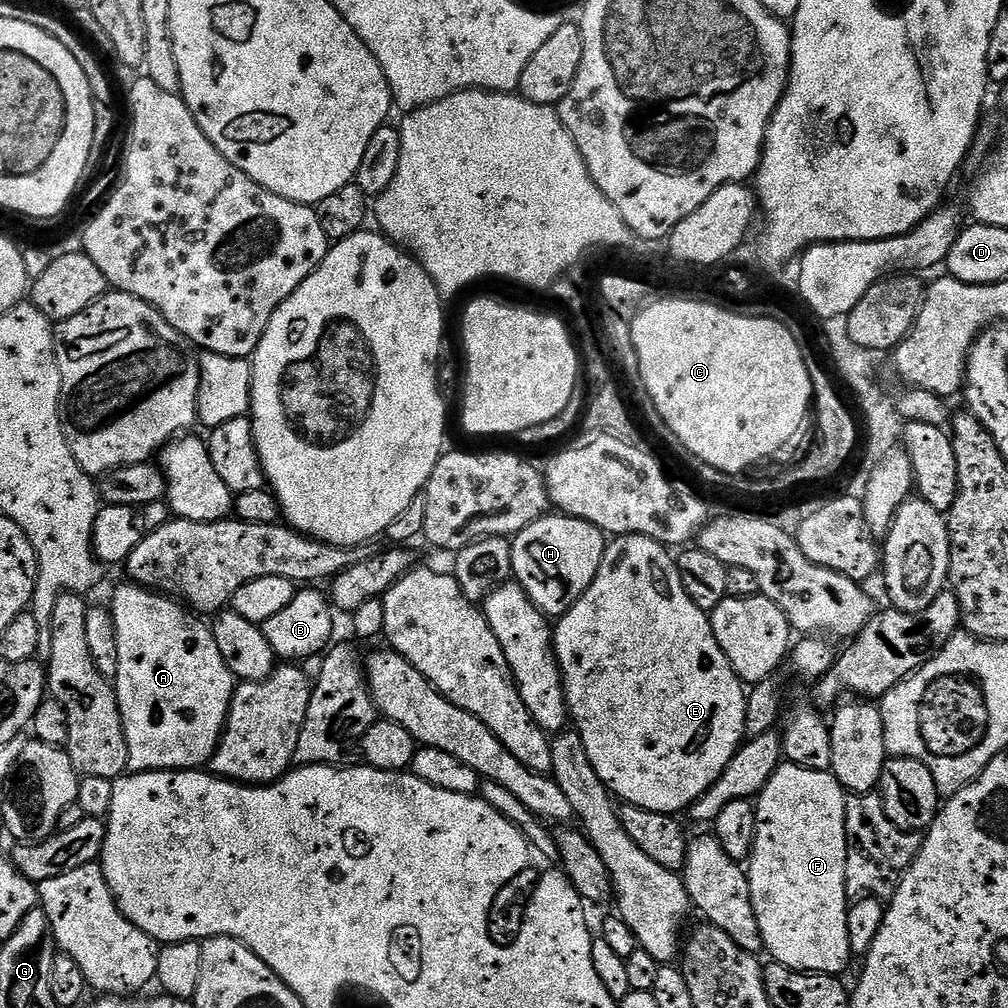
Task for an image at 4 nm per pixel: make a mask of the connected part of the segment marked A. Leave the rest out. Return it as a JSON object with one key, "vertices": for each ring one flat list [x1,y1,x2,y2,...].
{"vertices":[[124,582,124,585,112,596,110,611,116,627,118,642,118,674,114,681,122,726,126,734,128,747,128,772,163,772,165,770,200,770,211,761,220,745,220,735,224,732,224,723,228,721,228,711,232,705,232,696,238,687,238,681,222,658,222,650,218,650,218,642,214,642,214,634,207,623,203,624,199,615,193,614,183,603,177,602,163,594,157,594,139,584]]}

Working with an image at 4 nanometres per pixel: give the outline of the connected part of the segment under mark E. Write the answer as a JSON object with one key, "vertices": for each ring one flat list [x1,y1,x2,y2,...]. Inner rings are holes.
{"vertices":[[617,536,604,549,604,557,598,566,598,574,594,582,570,606,570,610,559,617,554,624,554,643,556,660,560,663,560,673,564,675,564,693,568,699,568,711,574,721,575,731,580,733,586,745,586,754,590,754,590,762,594,770,598,770,598,778,608,787,609,793,621,796,624,804,633,804,646,810,683,813,695,800,702,798,714,782,730,766,734,754,745,743,746,706,748,698,746,685,738,678,734,666,722,654,722,646,718,646,718,638,714,638,714,630,709,613,704,612,686,594,686,586,682,586,680,571,671,552,665,545,651,540,648,536]]}

